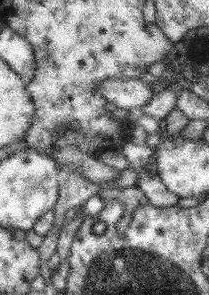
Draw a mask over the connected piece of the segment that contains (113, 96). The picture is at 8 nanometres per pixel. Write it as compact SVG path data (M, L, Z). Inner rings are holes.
M139 78L109 79L99 85L97 94L119 108L125 110L135 108L140 111L151 102L154 96L151 86Z

